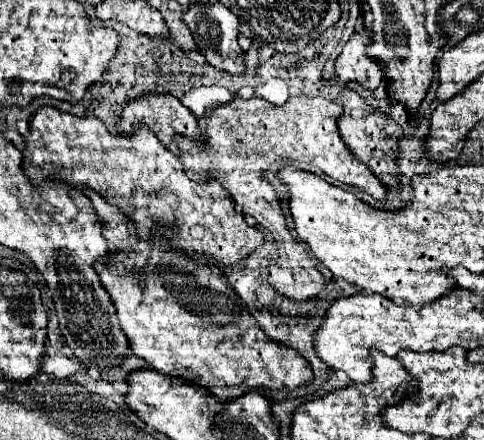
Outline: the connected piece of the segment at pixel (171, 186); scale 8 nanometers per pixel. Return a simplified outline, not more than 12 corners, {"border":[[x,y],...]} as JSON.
{"border":[[43,105],[23,171],[91,187],[137,235],[175,225],[203,265],[265,235],[209,177],[191,181],[147,125]]}

